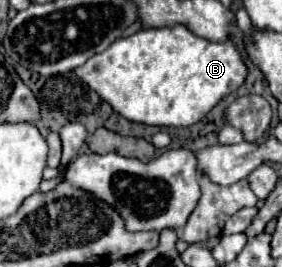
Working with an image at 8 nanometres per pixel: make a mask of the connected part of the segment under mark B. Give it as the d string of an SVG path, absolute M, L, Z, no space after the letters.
M173 25L141 29L131 37L117 39L109 49L79 65L75 73L129 121L189 127L201 121L225 95L237 91L249 69L233 37L215 43L191 33L185 25Z

